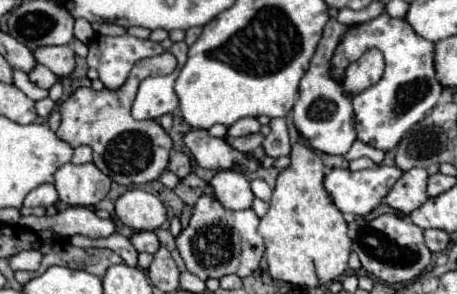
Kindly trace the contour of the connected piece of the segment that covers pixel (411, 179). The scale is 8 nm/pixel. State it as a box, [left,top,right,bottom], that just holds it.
[386,168,428,216]

